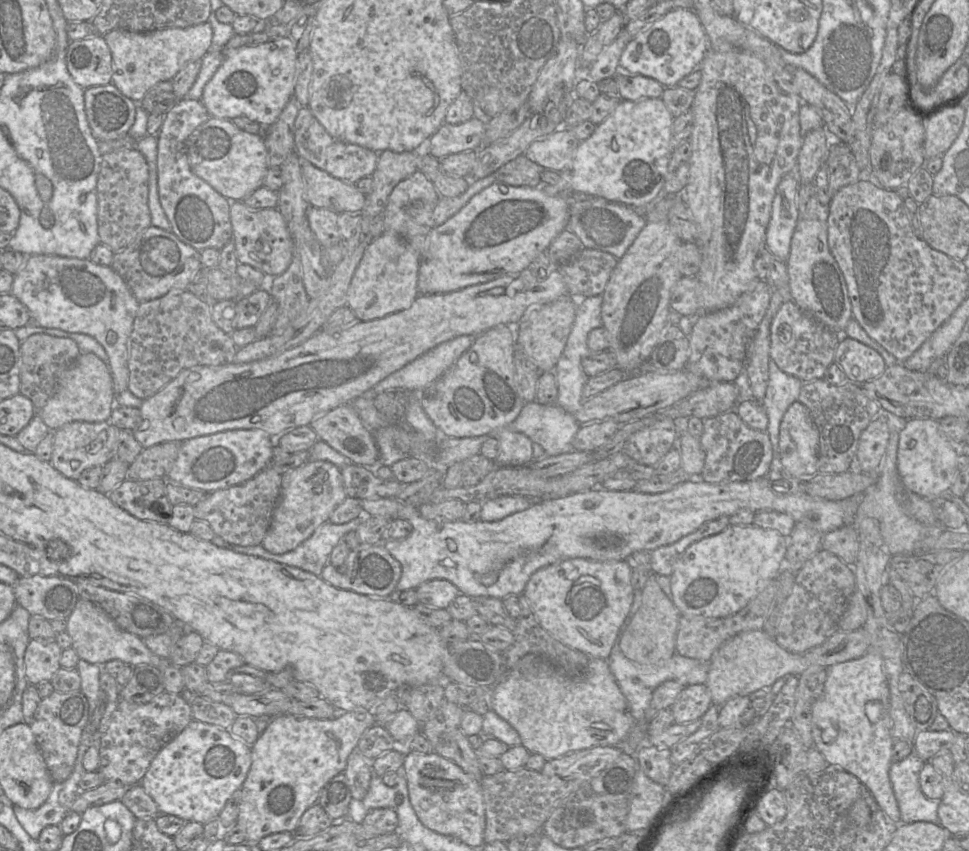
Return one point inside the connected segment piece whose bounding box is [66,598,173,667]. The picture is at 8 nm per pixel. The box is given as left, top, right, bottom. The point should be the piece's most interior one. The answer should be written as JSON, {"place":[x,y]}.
{"place":[96,637]}

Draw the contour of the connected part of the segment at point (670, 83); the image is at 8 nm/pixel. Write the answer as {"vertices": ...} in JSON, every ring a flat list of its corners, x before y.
{"vertices":[[675,8,630,40,621,55,619,66,629,74,647,76,664,87,673,87,699,69,708,52,709,39,697,13,693,9]]}

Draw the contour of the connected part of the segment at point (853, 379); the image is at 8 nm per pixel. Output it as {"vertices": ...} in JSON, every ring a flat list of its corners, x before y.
{"vertices":[[842,336,837,345,834,363,842,369,849,382,858,385,876,379,887,367,877,351,846,336]]}

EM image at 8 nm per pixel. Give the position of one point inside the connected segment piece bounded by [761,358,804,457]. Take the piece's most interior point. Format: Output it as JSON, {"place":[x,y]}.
{"place":[783,389]}

